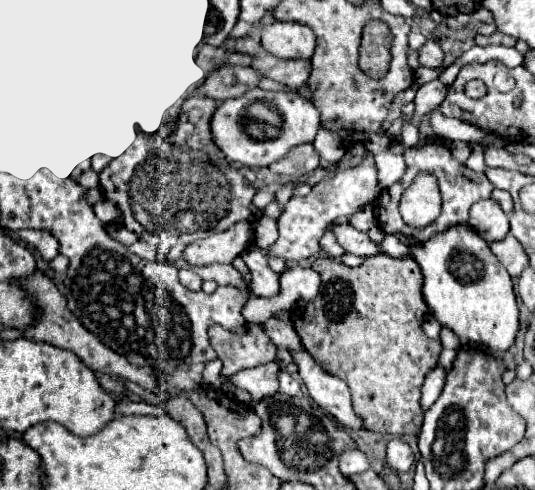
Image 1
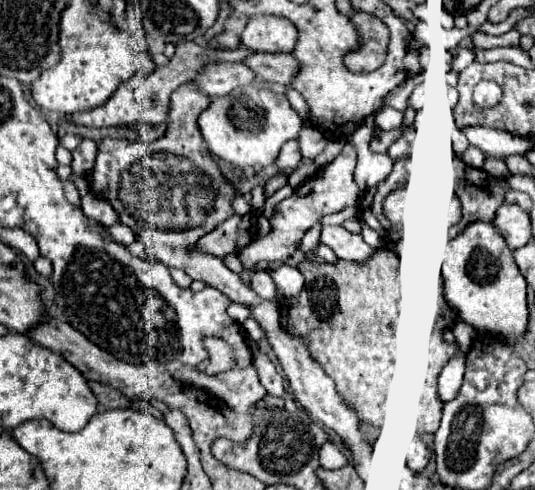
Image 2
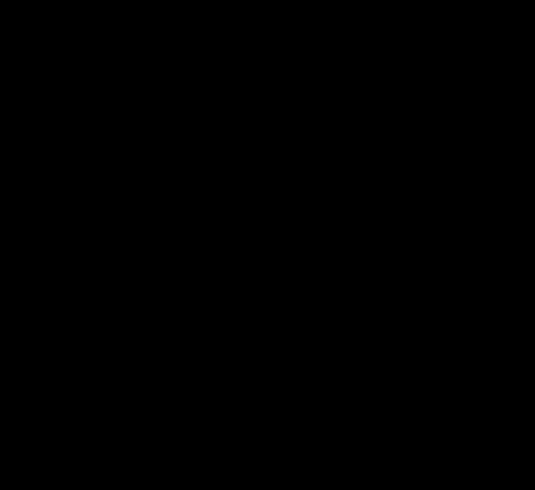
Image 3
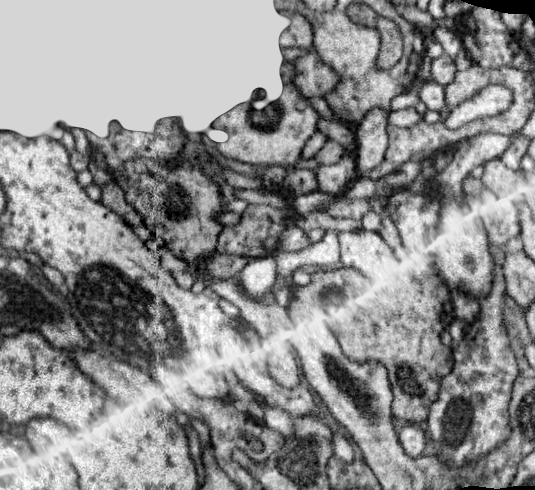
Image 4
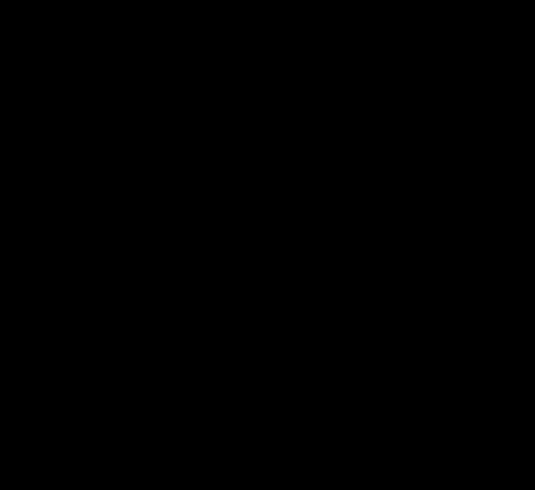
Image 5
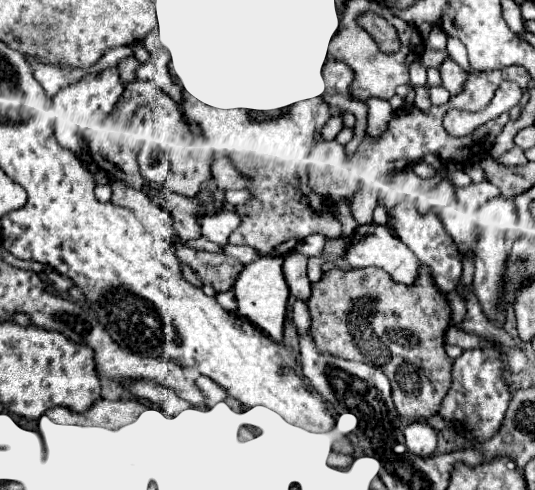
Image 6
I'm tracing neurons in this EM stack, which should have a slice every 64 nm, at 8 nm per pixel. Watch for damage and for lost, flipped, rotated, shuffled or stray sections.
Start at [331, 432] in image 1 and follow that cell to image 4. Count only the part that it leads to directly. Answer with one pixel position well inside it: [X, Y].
[301, 467]

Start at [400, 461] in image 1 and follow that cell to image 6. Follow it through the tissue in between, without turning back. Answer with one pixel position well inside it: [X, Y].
[421, 439]

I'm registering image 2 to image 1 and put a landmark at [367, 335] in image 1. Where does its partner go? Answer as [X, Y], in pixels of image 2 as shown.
[352, 333]

